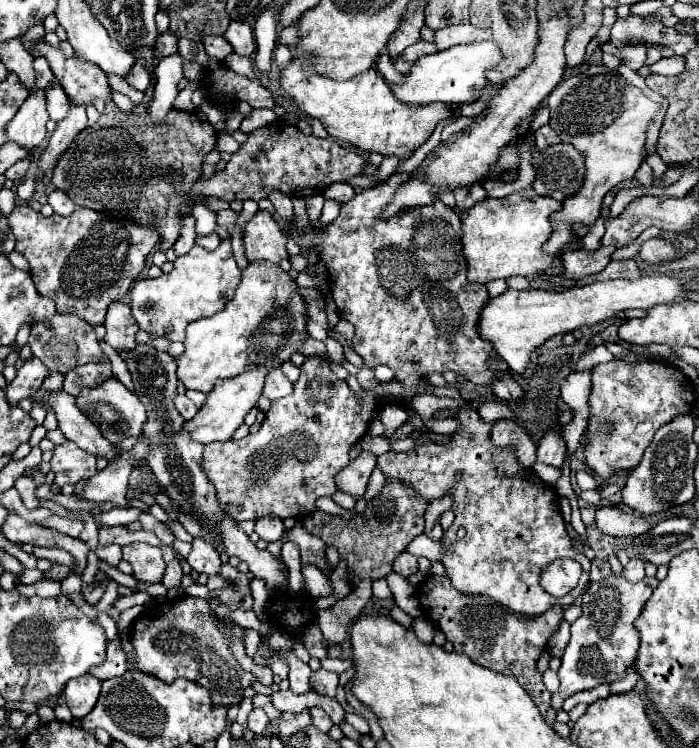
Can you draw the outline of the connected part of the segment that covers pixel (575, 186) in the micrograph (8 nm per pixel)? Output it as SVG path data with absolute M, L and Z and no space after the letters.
M558 143L552 147L546 147L544 151L540 151L542 157L538 161L536 167L536 181L534 181L534 191L544 195L544 197L552 197L556 201L564 201L568 197L572 197L584 183L584 157L582 153L578 153L572 145L568 143Z

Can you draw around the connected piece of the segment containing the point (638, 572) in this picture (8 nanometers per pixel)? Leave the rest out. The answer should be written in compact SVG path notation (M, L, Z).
M632 557L624 567L624 575L632 581L640 581L640 577L644 577L644 561L638 557Z

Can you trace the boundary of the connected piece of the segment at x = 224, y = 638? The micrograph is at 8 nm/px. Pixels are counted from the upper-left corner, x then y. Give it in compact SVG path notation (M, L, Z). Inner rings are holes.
M178 597L162 605L146 607L134 621L130 637L136 649L136 667L142 673L150 673L166 683L176 679L190 679L200 687L208 689L214 707L230 707L240 701L246 687L254 685L258 679L240 667L230 651L234 639L244 639L246 629L232 623L224 625L214 621L210 615L210 605L198 597ZM210 665L222 665L218 673L210 673Z

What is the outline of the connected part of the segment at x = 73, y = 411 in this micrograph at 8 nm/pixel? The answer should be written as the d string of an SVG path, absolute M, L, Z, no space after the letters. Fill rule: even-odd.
M56 391L48 395L44 405L56 413L58 429L66 435L68 441L74 441L80 449L92 455L102 455L108 461L116 457L114 445L104 441L98 427L88 417L84 417L76 405L76 397L70 397L66 391Z

